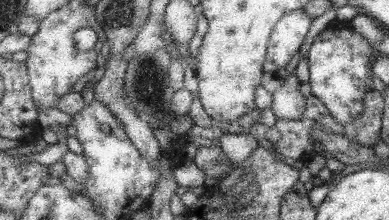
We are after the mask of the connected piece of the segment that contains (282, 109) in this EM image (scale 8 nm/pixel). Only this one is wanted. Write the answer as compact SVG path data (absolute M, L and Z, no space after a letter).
M287 73L279 75L281 79L281 87L275 89L275 93L271 95L271 109L275 119L287 119L287 121L297 121L303 117L303 105L305 105L305 97L301 95L299 87L301 81L297 77L297 73Z

